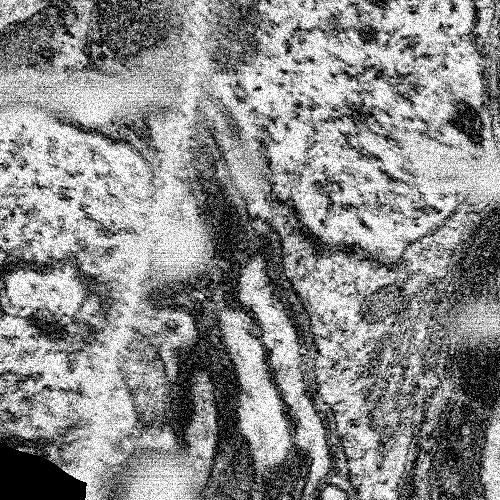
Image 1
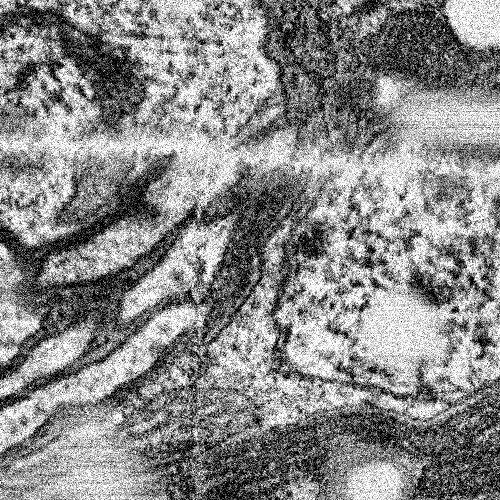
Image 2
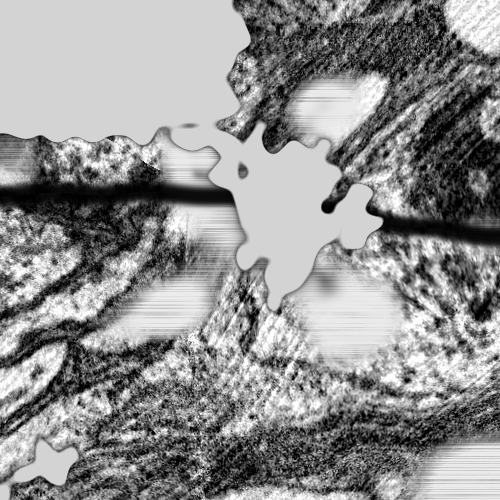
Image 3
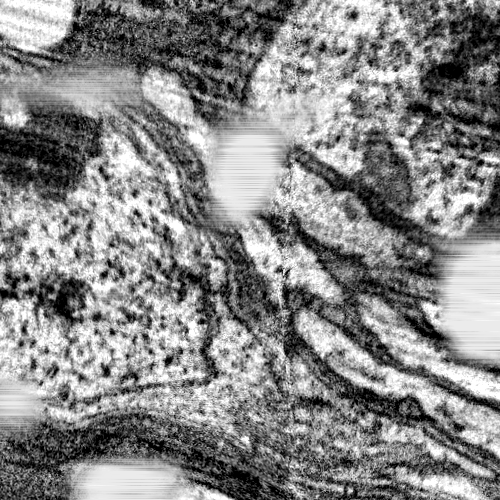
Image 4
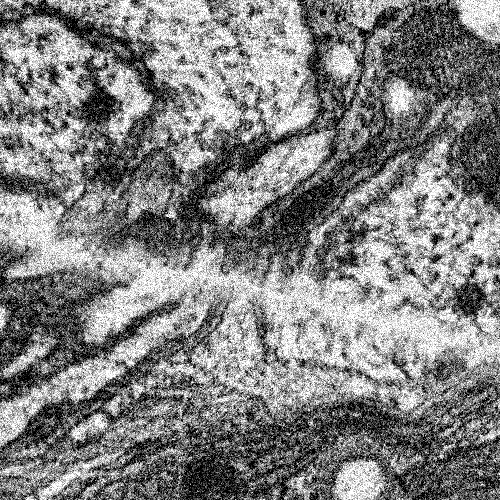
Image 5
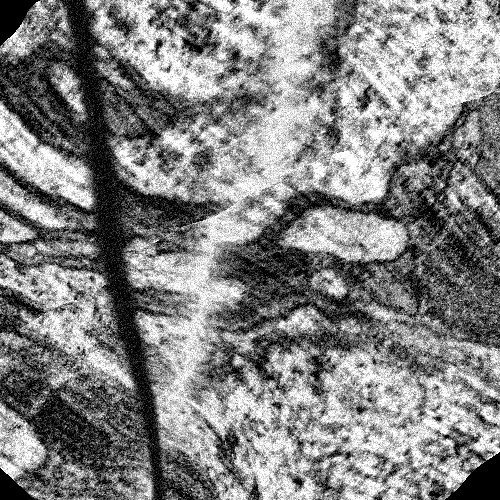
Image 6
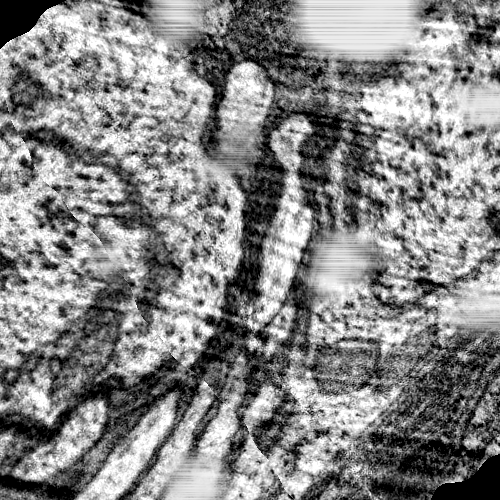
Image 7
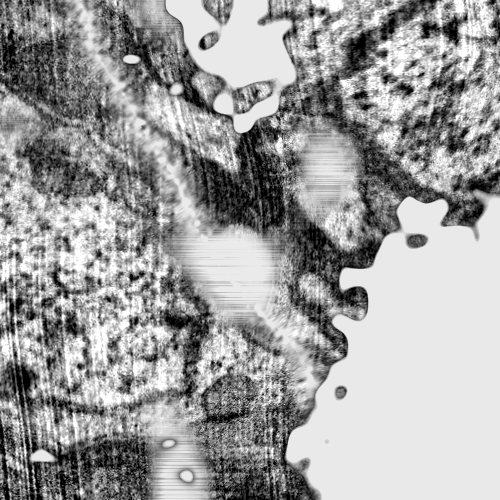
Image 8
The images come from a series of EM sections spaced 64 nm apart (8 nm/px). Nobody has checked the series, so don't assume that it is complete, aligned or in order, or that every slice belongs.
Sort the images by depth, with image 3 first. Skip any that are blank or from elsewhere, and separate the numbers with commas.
3, 4, 2, 5, 1, 8, 6, 7

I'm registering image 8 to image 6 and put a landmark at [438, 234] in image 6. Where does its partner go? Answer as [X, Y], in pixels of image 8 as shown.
[118, 49]

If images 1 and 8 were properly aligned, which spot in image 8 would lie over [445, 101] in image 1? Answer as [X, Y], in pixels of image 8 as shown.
[12, 358]

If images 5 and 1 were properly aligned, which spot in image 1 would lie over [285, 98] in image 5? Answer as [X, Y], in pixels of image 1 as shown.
[106, 182]

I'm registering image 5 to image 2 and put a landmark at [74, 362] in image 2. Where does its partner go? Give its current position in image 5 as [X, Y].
[63, 348]

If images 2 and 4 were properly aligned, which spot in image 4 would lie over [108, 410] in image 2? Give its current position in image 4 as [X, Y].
[376, 416]

